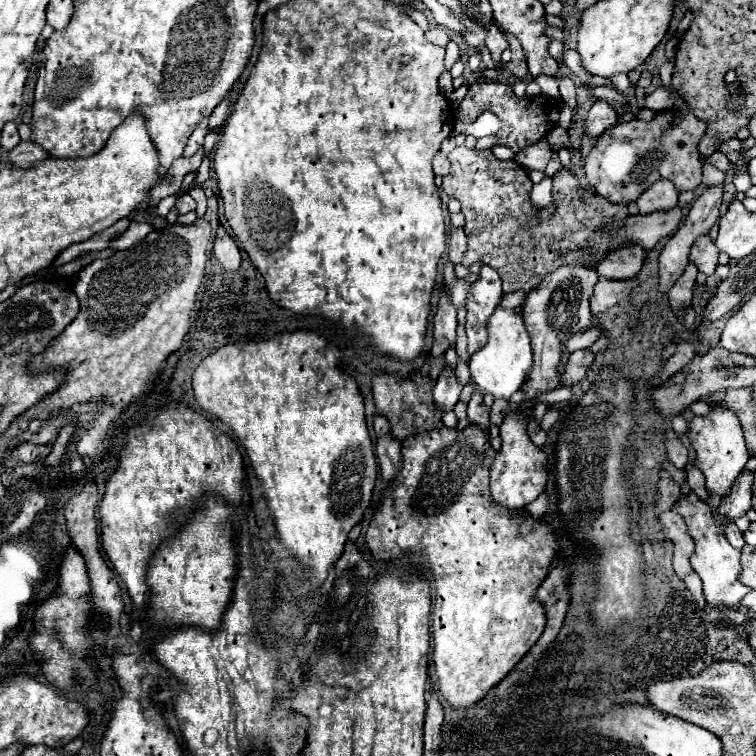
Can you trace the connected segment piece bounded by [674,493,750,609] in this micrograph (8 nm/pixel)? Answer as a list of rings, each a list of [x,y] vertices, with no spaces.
[[[690,493],[688,497],[680,499],[674,505],[674,511],[680,513],[688,525],[688,533],[692,535],[694,543],[696,543],[696,551],[690,557],[692,569],[700,575],[702,579],[702,589],[704,589],[704,597],[708,601],[710,607],[714,609],[738,609],[744,595],[750,591],[750,587],[742,585],[738,581],[740,575],[740,551],[734,549],[726,535],[720,533],[720,529],[714,525],[712,517],[710,517],[710,507],[708,503],[700,501],[694,493]]]

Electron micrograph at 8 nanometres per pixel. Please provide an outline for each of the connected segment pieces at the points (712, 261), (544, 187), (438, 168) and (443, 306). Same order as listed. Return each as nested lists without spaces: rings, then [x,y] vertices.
[[[702,235],[700,239],[696,239],[696,243],[692,245],[690,251],[690,261],[696,263],[698,271],[712,275],[716,265],[718,265],[718,249],[714,245],[714,241],[710,239],[710,235]]]
[[[544,177],[538,185],[532,187],[532,193],[530,193],[532,207],[546,207],[552,201],[552,193],[550,191],[552,191],[552,179]]]
[[[436,153],[432,165],[434,165],[434,173],[436,173],[436,175],[448,175],[450,161],[448,161],[448,157],[446,157],[444,153]]]
[[[446,291],[440,293],[438,311],[434,315],[434,339],[446,339],[450,345],[456,343],[456,307],[450,303]]]

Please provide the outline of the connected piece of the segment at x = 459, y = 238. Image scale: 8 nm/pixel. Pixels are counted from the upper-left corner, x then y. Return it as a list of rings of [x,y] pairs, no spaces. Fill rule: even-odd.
[[[450,227],[450,245],[448,245],[448,259],[458,265],[462,261],[462,255],[466,253],[468,245],[466,245],[466,235],[464,235],[464,229],[456,229],[456,227]]]

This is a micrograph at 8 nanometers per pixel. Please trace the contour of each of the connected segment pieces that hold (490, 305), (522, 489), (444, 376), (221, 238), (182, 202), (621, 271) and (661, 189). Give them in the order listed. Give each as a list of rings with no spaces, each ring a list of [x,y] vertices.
[[[484,265],[478,281],[472,285],[468,295],[468,315],[466,315],[466,335],[468,335],[468,353],[474,355],[488,341],[486,323],[494,313],[502,297],[502,281],[496,269]]]
[[[510,405],[510,411],[512,413],[506,415],[504,423],[500,425],[502,447],[496,453],[490,467],[490,493],[494,505],[504,507],[508,511],[520,511],[544,491],[548,475],[546,475],[546,455],[526,435],[526,417],[520,415],[522,407]]]
[[[444,369],[434,385],[434,403],[436,403],[436,411],[440,413],[448,413],[454,409],[454,405],[458,403],[462,385],[458,383],[456,375],[450,369]]]
[[[218,227],[216,241],[214,241],[214,257],[222,265],[224,271],[238,271],[240,267],[240,251],[234,239],[226,233],[224,227]]]
[[[185,194],[177,198],[174,207],[178,210],[178,215],[184,215],[196,208],[196,202],[189,194]]]
[[[638,245],[620,247],[616,251],[610,251],[598,265],[596,273],[598,277],[614,279],[614,281],[626,281],[638,275],[644,261],[644,249]]]
[[[658,179],[652,187],[644,189],[636,199],[636,205],[642,215],[648,215],[658,209],[672,209],[678,203],[678,191],[668,179]]]

